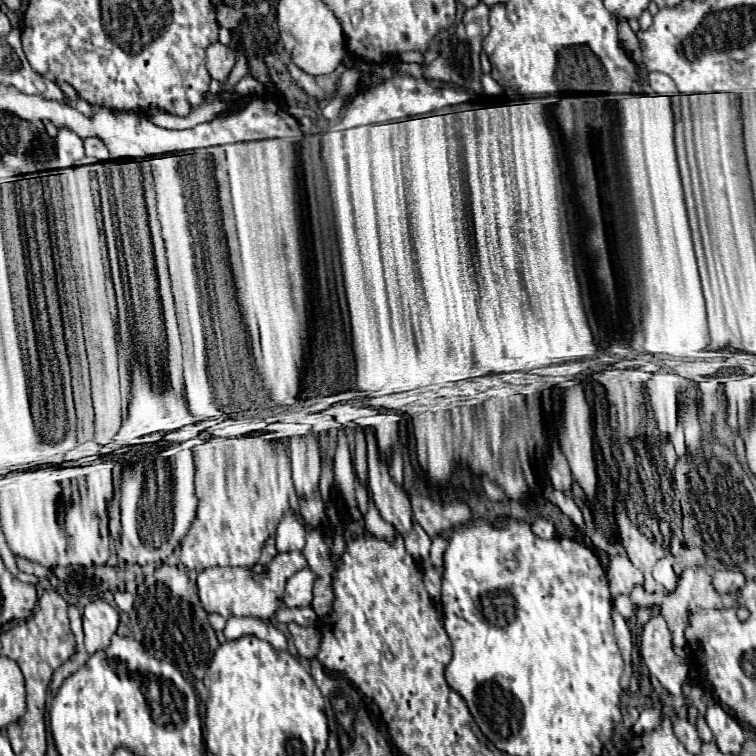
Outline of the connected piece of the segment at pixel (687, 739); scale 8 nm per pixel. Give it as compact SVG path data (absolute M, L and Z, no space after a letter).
M671 717L671 721L673 721L673 733L675 733L675 737L687 747L687 751L691 751L693 755L699 755L701 739L697 735L695 725L691 725L687 719L679 719L679 717Z

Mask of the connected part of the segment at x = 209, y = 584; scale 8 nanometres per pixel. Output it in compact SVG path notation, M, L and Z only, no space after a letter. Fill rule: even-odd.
M301 551L295 553L277 553L275 559L269 563L267 575L257 575L247 567L211 567L197 575L197 595L199 603L207 613L219 613L221 617L229 619L233 615L247 615L257 617L263 621L273 619L275 611L281 605L285 581L299 569L307 567L305 557Z

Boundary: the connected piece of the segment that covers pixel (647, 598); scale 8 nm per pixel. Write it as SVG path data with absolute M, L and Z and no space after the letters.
M691 567L683 571L683 581L679 577L679 585L677 589L670 594L661 592L647 593L642 586L635 586L630 594L631 601L638 607L651 607L649 605L659 605L661 615L667 619L667 625L671 629L672 645L675 653L682 658L687 658L691 653L691 649L685 639L685 629L689 627L689 615L701 609L723 609L727 607L727 597L719 595L713 587L711 587L711 573L705 567Z

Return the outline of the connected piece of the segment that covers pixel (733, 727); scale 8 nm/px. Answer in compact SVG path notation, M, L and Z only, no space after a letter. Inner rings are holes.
M711 703L707 707L705 719L707 719L707 725L711 727L711 733L713 733L713 739L715 739L715 745L719 747L719 751L739 755L745 735L743 735L741 725L737 723L737 719L717 703Z

